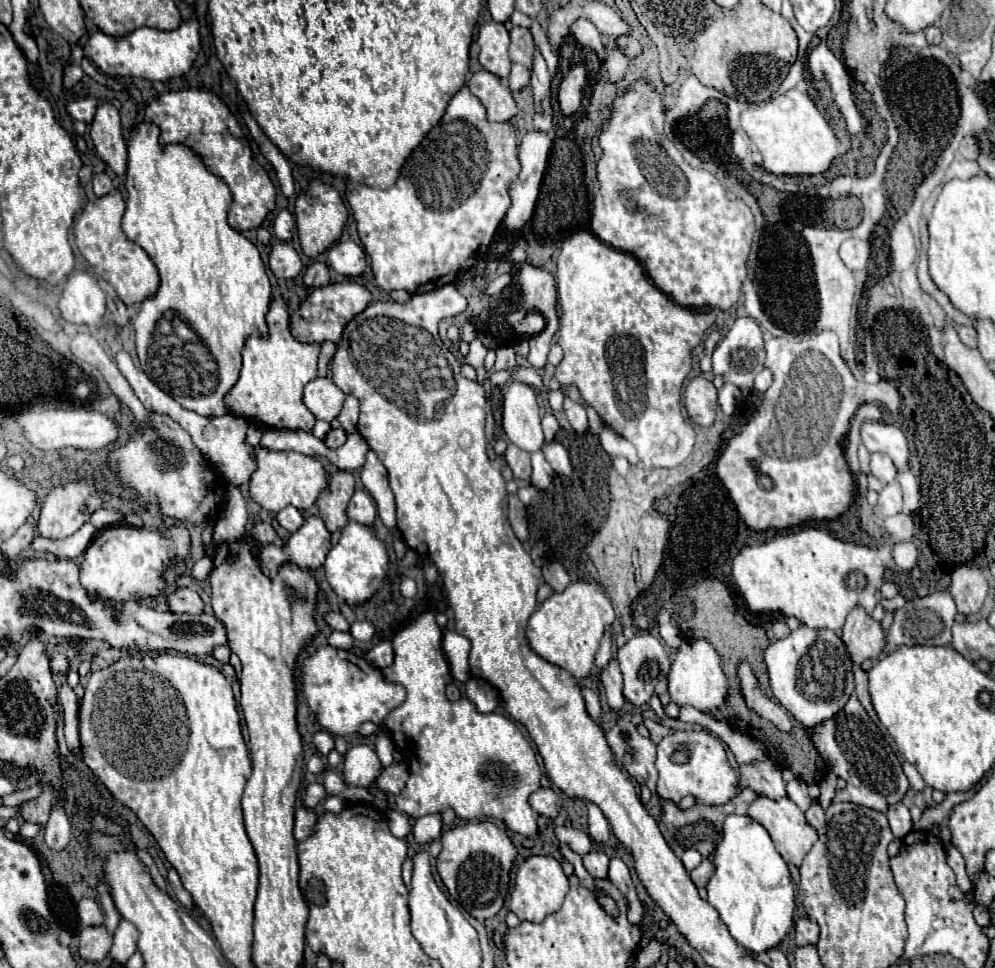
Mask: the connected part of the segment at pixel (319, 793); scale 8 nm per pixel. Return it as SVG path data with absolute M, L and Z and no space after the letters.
M310 784L306 788L306 806L316 808L316 804L320 804L326 798L326 792L322 788L322 784Z

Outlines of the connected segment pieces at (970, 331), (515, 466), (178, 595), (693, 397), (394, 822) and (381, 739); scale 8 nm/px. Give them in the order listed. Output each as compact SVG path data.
M958 326L956 332L958 332L960 340L962 340L966 346L970 346L970 348L976 348L976 346L978 346L978 332L976 332L972 326Z
M508 444L506 452L504 452L504 458L506 458L506 464L508 464L508 466L512 468L512 472L514 472L514 478L530 480L532 468L530 468L530 454L528 454L528 452L518 450L514 444Z
M180 586L174 592L166 594L164 604L174 614L184 614L184 612L188 612L188 614L200 614L202 606L204 606L202 600L200 600L200 596L194 590L184 588L184 586Z
M698 376L694 378L684 394L686 410L690 414L690 420L700 426L710 426L716 418L718 402L716 402L716 388L710 380Z
M390 810L388 812L388 826L390 826L390 830L392 830L392 834L396 838L404 838L412 830L410 818L406 814L402 814L402 812L396 812L396 810Z
M380 732L376 736L376 754L378 754L382 766L390 766L394 762L394 756L392 756L394 754L394 742L386 732Z

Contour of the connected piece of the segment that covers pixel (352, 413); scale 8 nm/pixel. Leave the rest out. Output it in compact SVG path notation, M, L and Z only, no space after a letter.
M346 396L342 412L338 414L338 420L346 432L354 432L358 424L358 400L354 396Z

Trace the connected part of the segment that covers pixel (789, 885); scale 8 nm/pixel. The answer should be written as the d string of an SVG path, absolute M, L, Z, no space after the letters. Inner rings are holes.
M728 814L724 820L724 834L722 840L716 844L714 852L710 854L714 864L714 874L706 884L708 902L718 910L722 922L728 926L730 936L738 942L738 946L750 952L764 952L782 942L782 938L794 926L794 910L796 910L796 884L790 880L790 870L786 860L776 850L770 834L766 828L750 816ZM788 876L788 882L782 884L782 878Z

